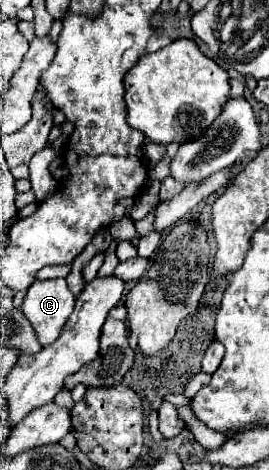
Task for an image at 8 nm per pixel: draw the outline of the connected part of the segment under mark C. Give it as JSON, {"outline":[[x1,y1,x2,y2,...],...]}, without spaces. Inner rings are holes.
{"outline":[[65,279,35,281,21,305,23,315,35,329,41,347,51,345,59,335,75,307,75,297,67,289]]}

